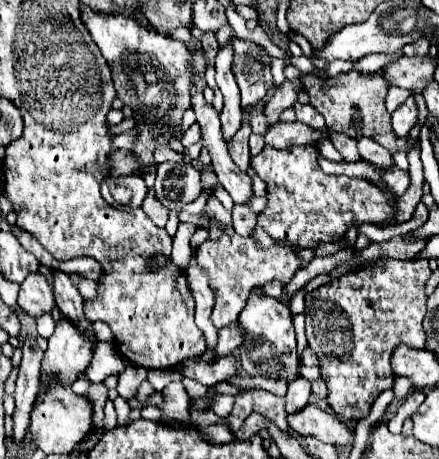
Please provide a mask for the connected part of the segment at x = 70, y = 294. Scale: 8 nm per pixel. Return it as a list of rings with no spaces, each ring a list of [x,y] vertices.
[[[59,268],[51,270],[51,278],[53,278],[55,300],[57,300],[57,306],[63,312],[63,316],[67,316],[69,320],[73,320],[79,328],[83,328],[83,332],[87,336],[91,336],[95,340],[91,322],[83,314],[83,298],[79,294],[79,290],[71,284],[69,276],[63,270],[59,270]]]

